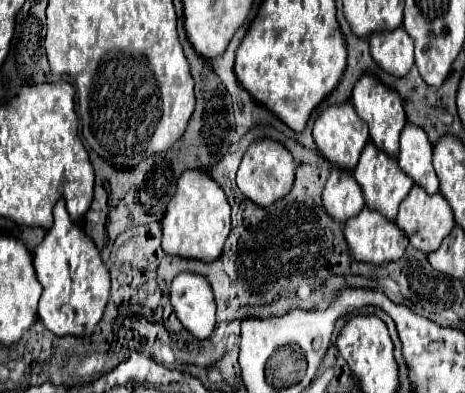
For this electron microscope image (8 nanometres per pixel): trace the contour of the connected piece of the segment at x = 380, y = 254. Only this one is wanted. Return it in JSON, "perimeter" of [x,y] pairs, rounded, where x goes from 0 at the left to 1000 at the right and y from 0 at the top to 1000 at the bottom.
{"perimeter":[[[781,532],[742,567],[742,613],[763,664],[824,674],[867,654],[880,608],[849,567],[828,562],[819,542]]]}

